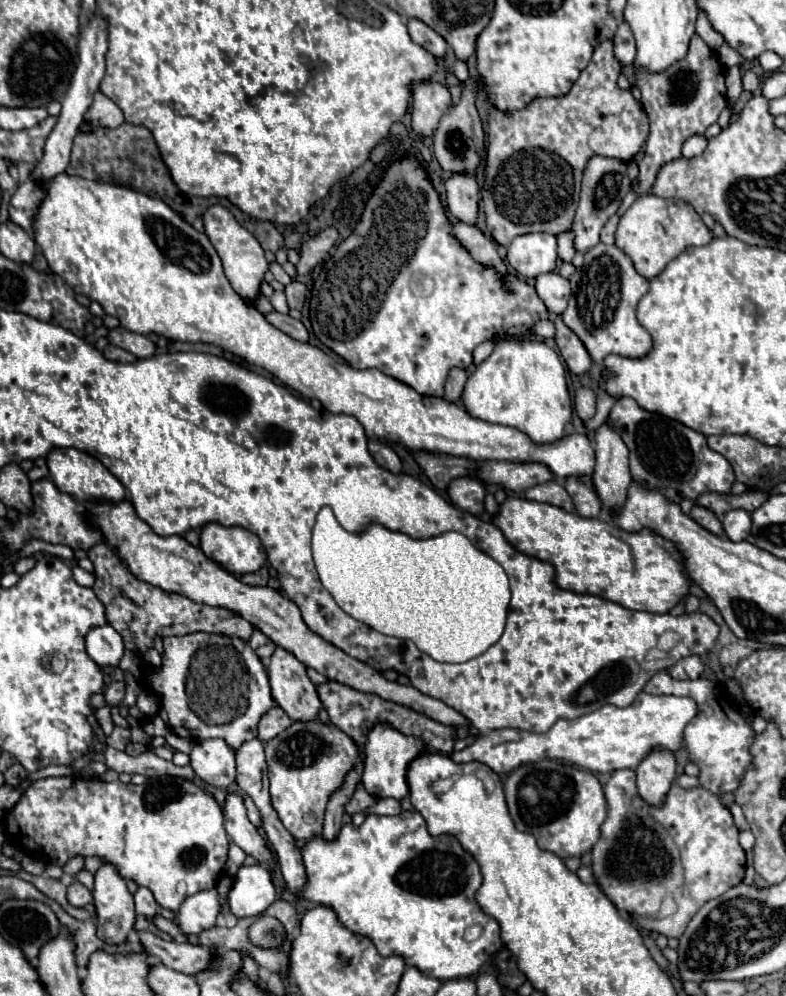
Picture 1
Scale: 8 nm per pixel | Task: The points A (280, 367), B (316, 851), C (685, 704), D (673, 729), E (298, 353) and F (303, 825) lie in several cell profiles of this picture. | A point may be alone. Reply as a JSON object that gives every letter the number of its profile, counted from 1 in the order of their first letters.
{"A":1,"B":2,"C":3,"D":3,"E":1,"F":4}

